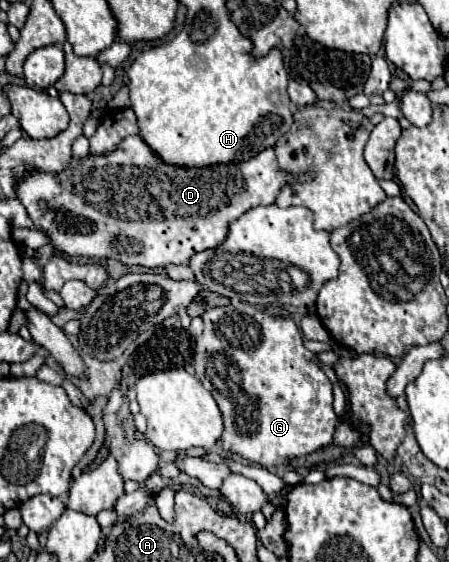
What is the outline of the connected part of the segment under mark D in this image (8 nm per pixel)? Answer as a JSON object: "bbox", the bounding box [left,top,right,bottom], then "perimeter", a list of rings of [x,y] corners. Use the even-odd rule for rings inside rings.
{"bbox":[17,136,293,268],"perimeter":[[[129,136],[125,138],[119,148],[115,148],[109,154],[89,154],[85,158],[71,158],[71,162],[67,164],[65,172],[57,172],[57,176],[49,176],[49,172],[29,172],[29,176],[25,176],[25,180],[21,180],[21,184],[17,184],[17,200],[21,200],[21,204],[25,206],[25,210],[29,212],[29,218],[33,220],[33,224],[37,224],[37,230],[43,232],[49,238],[49,246],[53,246],[55,250],[61,250],[69,256],[87,256],[87,258],[113,258],[125,266],[147,266],[147,268],[167,268],[169,264],[187,264],[189,258],[201,250],[209,250],[219,246],[225,240],[227,234],[227,226],[229,222],[237,220],[245,210],[249,210],[251,206],[259,206],[259,204],[273,204],[277,198],[277,192],[281,186],[293,182],[293,176],[287,172],[281,172],[277,168],[277,158],[273,154],[273,148],[263,150],[261,154],[257,154],[255,158],[241,162],[241,164],[231,164],[231,174],[229,174],[229,166],[211,166],[211,168],[175,168],[175,166],[167,166],[163,164],[151,150],[149,146],[139,138],[139,136]],[[117,240],[125,240],[127,246],[117,246]]]}

